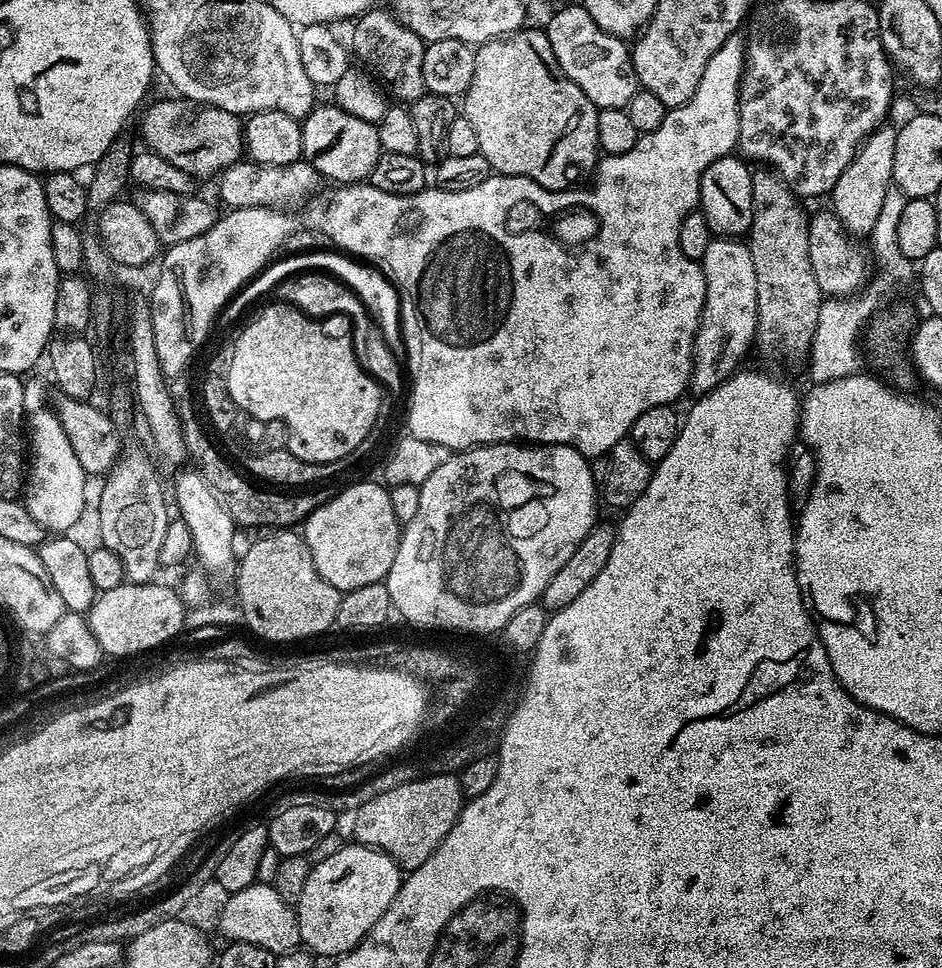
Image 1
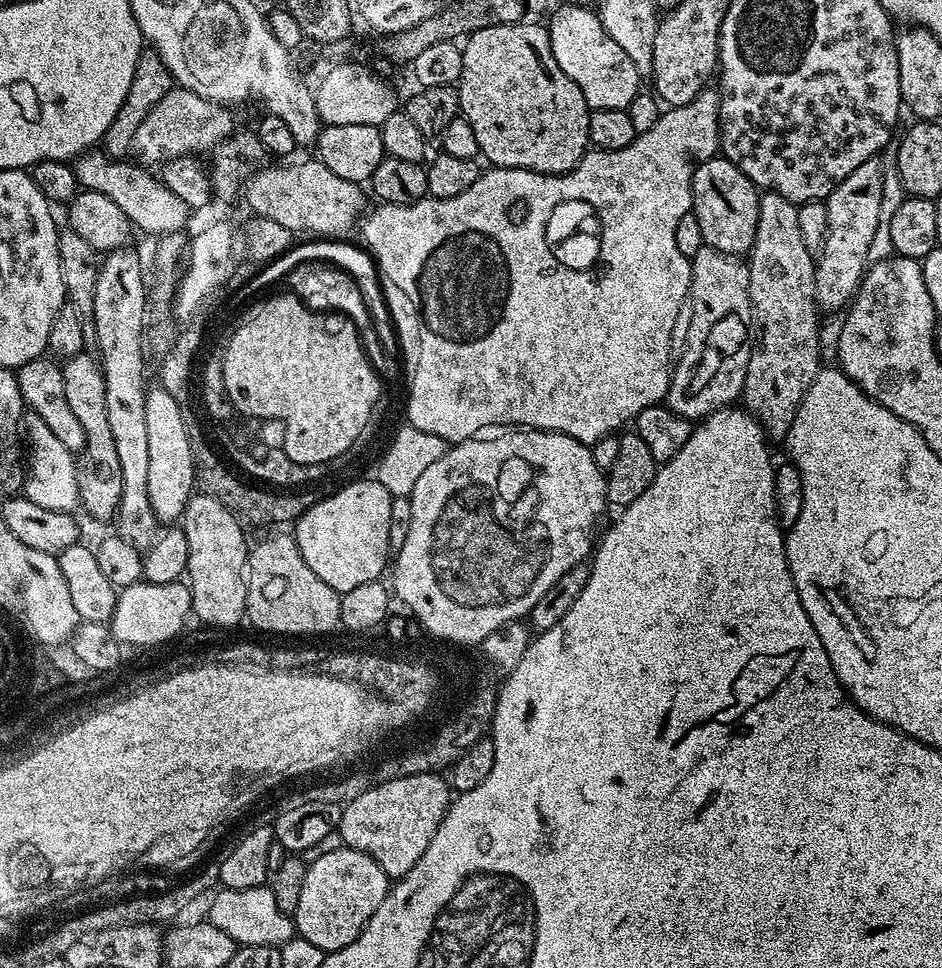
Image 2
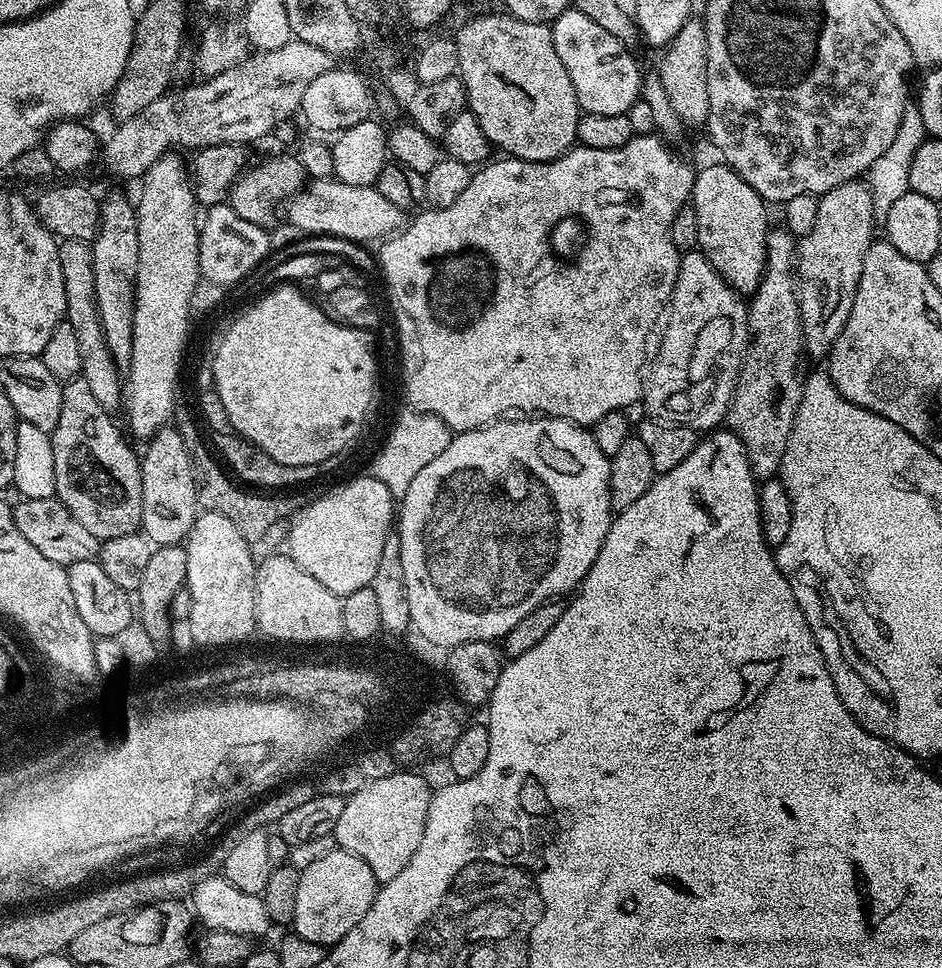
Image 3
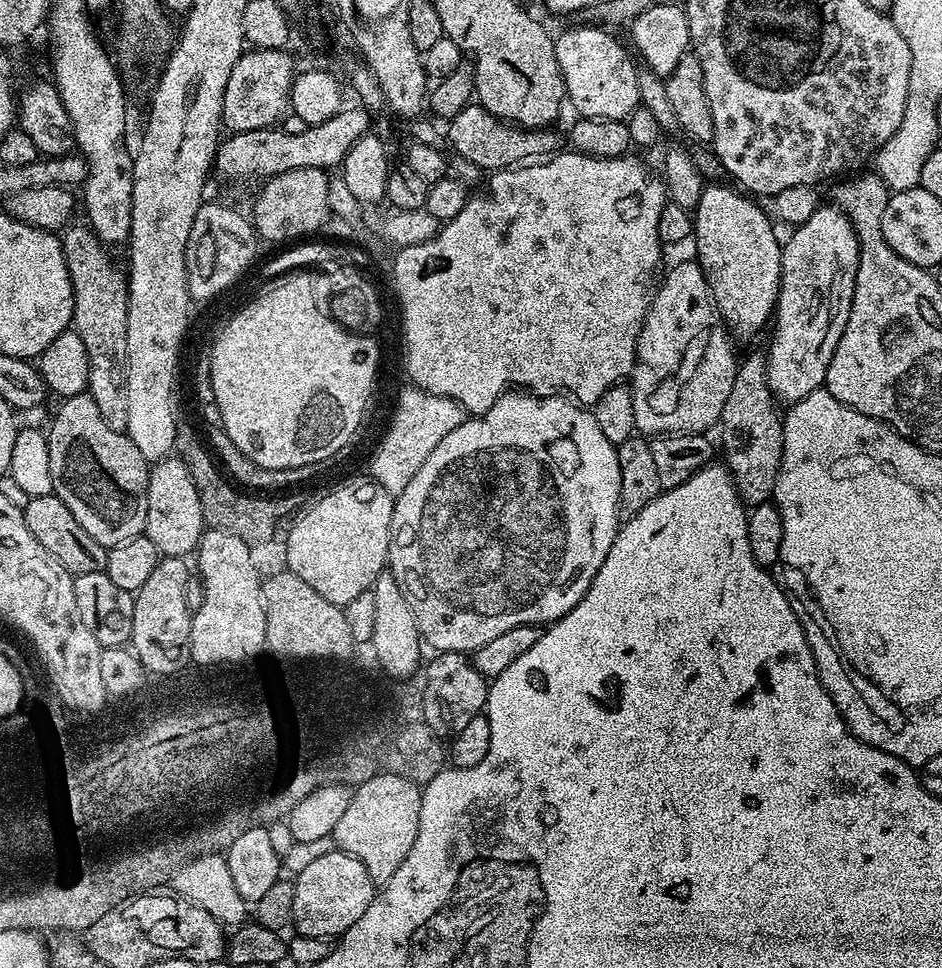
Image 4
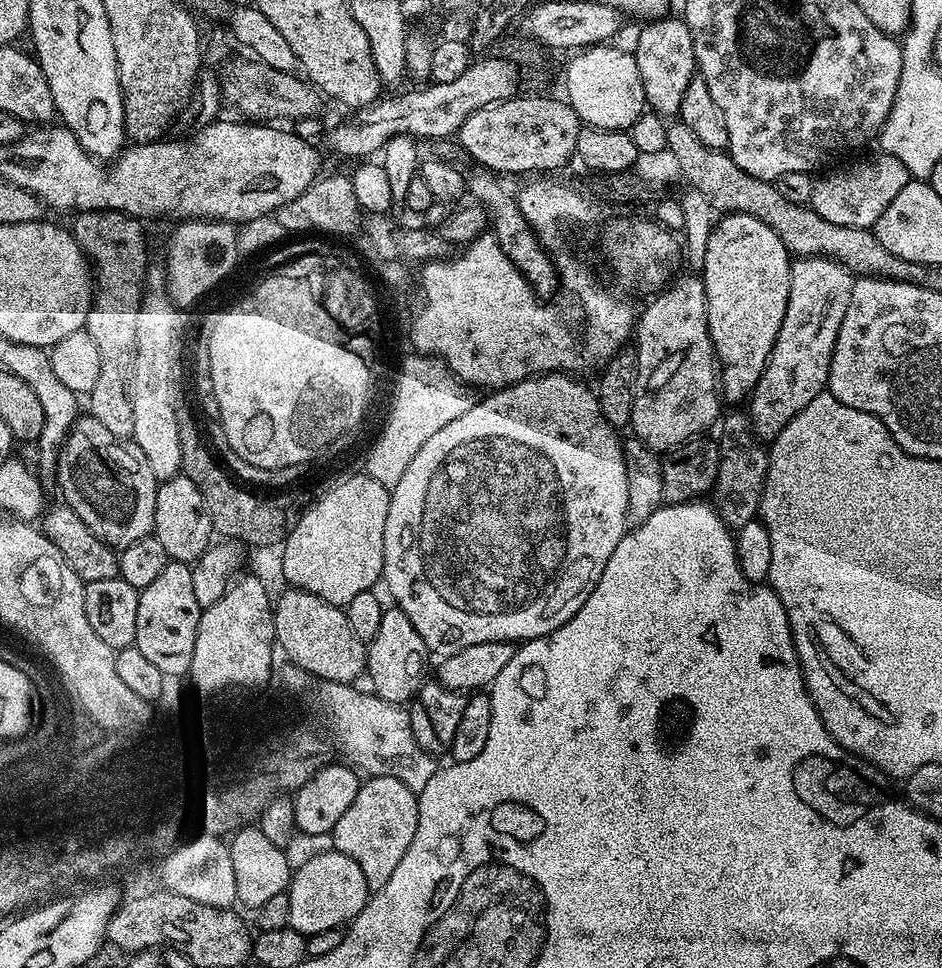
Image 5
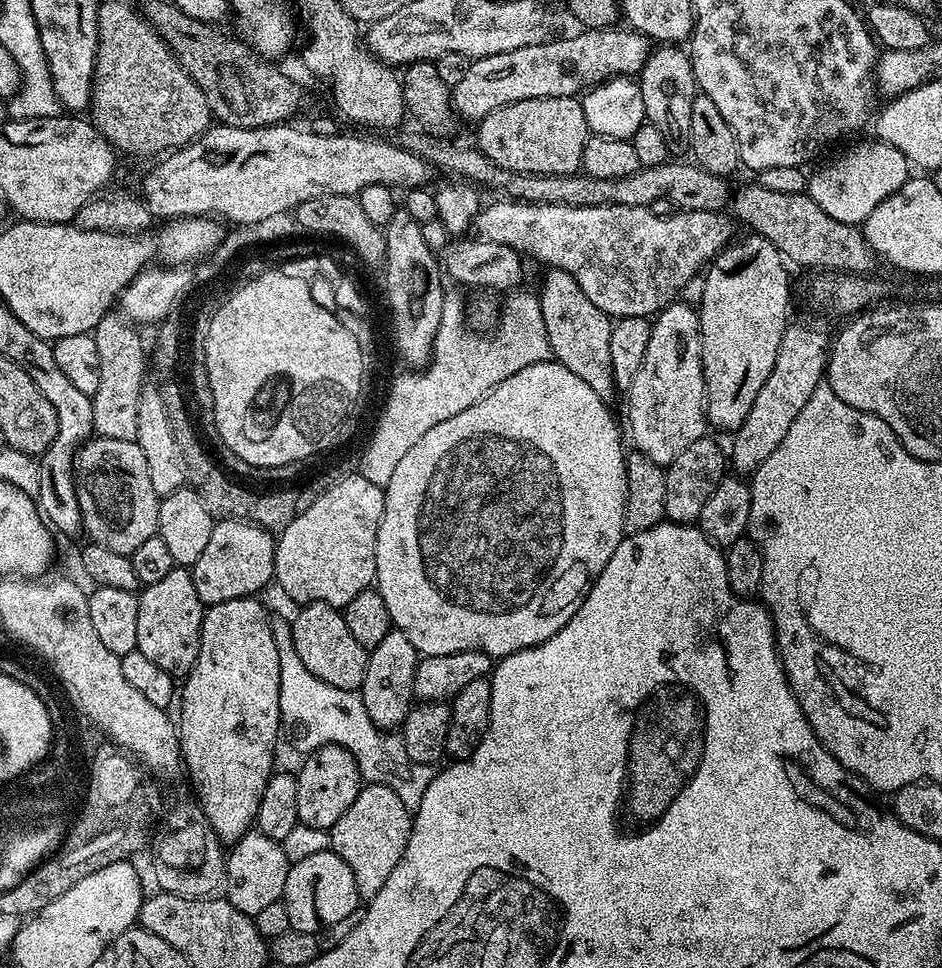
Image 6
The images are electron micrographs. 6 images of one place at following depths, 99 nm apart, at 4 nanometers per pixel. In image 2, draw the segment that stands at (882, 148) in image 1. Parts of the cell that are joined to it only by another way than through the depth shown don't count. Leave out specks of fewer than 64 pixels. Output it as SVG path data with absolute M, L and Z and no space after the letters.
M873 158L862 162L850 178L846 178L832 191L827 198L828 205L828 237L824 246L818 253L816 260L816 303L825 313L832 314L835 308L840 308L849 303L860 290L861 281L864 279L870 261L870 242L874 238L874 230L878 230L878 210L882 210L882 182L884 181L885 165L879 164L879 159Z

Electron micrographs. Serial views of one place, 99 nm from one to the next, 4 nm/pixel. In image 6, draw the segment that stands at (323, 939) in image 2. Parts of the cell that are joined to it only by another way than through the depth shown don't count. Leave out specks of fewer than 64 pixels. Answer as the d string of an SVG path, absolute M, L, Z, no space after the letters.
M331 850L313 854L310 858L302 858L302 862L291 862L286 874L286 890L282 903L286 906L286 914L290 914L290 929L293 932L323 933L325 928L334 926L334 922L342 922L342 918L350 918L350 914L361 907L358 886L354 886L354 874L350 874L350 866L338 858Z

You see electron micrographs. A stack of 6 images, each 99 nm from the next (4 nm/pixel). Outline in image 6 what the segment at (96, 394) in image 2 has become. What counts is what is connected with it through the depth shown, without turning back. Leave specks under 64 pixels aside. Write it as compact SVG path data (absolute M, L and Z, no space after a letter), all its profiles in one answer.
M96 436L91 440L87 440L80 447L79 454L76 455L76 493L78 494L78 506L82 510L84 531L91 543L102 546L106 550L114 550L114 554L131 556L134 550L138 550L138 546L142 546L142 542L146 542L146 538L157 535L158 510L160 509L162 497L156 493L153 484L150 482L150 470L146 470L146 454L142 454L142 450L136 440L119 440L118 438L106 438L105 436Z

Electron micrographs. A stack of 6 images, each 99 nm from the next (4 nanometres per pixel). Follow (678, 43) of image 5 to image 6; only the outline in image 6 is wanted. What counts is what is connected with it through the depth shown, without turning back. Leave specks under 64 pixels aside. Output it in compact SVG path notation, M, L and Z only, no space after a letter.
M661 45L653 49L638 74L642 100L646 105L645 119L666 134L671 149L685 149L690 128L690 113L694 98L698 95L696 76L693 74L689 53L675 45Z

